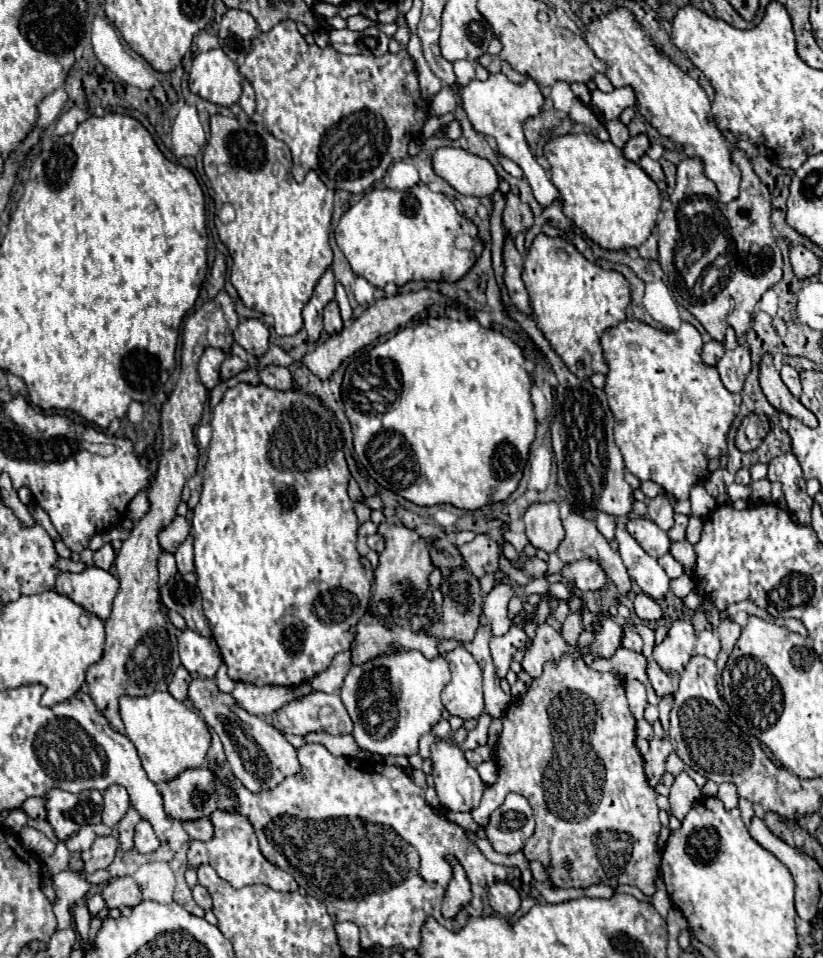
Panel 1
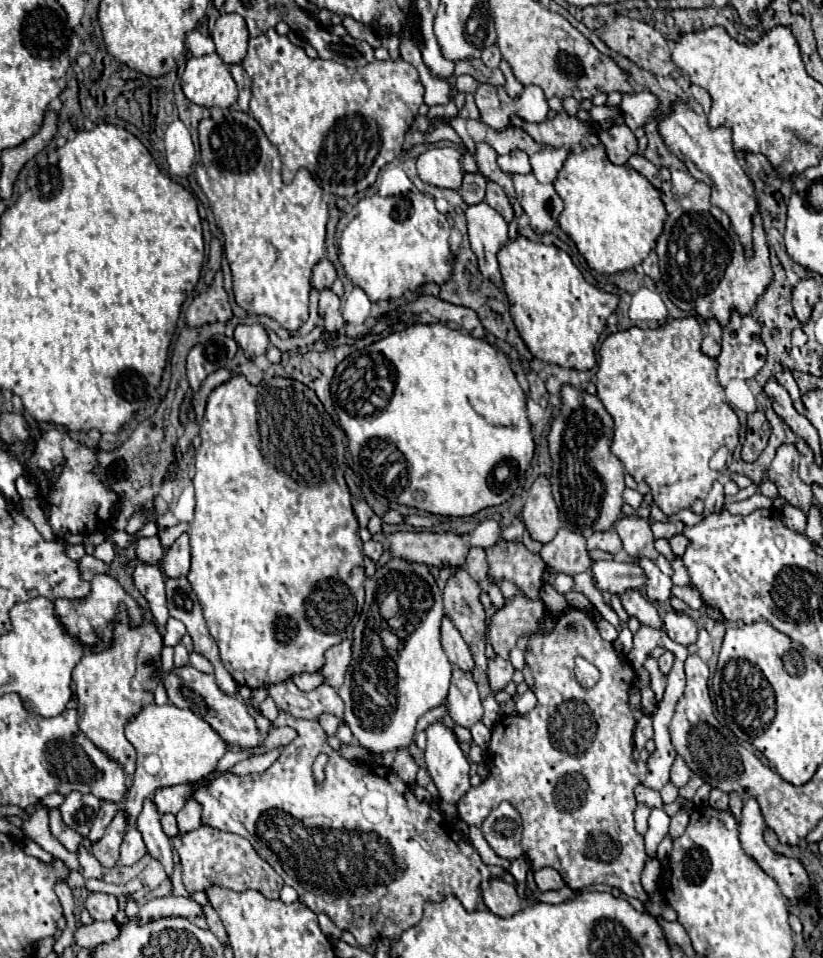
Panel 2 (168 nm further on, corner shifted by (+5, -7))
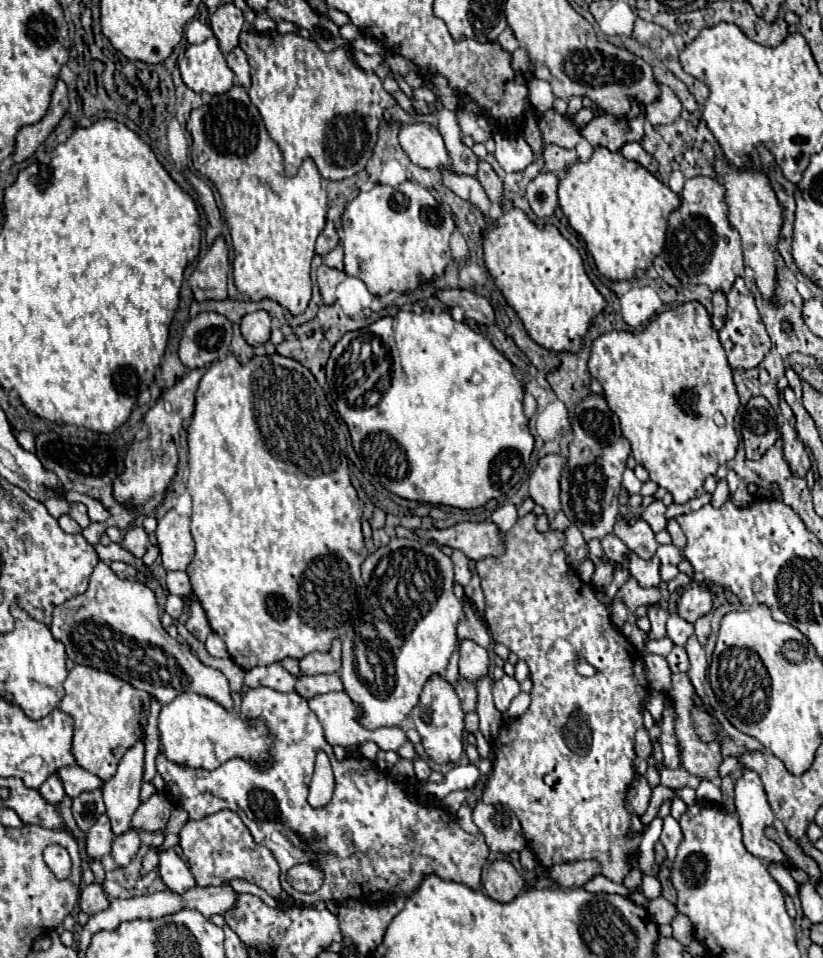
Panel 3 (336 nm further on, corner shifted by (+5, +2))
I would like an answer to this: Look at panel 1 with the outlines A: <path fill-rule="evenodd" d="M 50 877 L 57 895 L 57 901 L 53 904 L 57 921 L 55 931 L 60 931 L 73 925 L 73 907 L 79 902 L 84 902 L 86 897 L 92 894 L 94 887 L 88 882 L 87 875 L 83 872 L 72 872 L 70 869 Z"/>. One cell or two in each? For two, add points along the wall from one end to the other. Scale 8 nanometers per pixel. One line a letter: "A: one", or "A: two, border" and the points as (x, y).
A: one

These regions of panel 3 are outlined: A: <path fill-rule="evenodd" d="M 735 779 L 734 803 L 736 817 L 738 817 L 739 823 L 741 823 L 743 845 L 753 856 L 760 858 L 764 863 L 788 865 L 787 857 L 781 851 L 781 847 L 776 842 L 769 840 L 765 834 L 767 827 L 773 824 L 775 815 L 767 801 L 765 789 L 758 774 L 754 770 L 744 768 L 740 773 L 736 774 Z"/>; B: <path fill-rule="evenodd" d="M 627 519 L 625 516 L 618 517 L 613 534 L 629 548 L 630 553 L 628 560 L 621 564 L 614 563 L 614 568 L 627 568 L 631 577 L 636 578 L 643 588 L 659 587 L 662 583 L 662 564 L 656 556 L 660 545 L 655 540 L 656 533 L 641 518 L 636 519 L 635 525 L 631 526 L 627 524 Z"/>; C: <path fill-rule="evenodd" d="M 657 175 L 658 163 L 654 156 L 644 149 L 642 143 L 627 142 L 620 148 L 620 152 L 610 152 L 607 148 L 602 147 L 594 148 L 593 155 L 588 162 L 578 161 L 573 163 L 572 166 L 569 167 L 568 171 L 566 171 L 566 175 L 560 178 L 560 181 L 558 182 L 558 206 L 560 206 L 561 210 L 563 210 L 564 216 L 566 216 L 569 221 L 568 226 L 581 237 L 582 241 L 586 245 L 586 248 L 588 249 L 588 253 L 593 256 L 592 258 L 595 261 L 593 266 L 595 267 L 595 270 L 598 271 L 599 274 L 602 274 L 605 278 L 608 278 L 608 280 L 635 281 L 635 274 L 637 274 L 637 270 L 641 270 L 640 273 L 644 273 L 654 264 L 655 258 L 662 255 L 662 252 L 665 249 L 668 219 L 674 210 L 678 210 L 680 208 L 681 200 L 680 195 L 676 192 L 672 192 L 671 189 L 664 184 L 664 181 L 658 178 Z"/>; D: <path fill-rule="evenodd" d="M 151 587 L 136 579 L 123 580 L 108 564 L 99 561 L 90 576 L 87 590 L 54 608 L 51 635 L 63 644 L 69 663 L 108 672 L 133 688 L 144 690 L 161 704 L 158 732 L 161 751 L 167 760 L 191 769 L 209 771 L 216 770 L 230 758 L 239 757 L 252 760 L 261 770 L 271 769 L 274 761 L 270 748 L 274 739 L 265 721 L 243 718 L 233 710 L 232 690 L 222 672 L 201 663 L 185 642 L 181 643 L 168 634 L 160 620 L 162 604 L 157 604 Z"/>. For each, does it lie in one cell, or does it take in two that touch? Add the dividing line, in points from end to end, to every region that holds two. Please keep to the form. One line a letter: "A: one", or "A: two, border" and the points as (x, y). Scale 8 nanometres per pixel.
A: one
B: two, border (630, 553), (634, 552), (645, 559), (655, 555)
C: two, border (619, 152), (628, 159), (633, 159), (640, 163), (656, 176)
D: two, border (161, 707), (179, 693), (193, 692), (206, 695), (227, 709), (232, 710)

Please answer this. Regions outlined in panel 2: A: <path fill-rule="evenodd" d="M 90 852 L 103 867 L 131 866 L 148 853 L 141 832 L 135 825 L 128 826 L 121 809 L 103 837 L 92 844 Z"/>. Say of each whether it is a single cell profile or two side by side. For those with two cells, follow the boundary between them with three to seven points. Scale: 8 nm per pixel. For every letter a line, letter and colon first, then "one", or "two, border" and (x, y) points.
A: two, border (128, 826), (120, 842), (119, 864)

